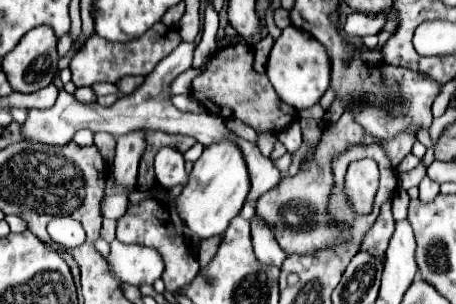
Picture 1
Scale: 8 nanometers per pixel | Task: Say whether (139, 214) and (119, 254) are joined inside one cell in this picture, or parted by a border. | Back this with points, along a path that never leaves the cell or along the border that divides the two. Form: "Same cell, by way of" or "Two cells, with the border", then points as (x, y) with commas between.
Two cells, with the border (117, 238), (125, 245), (137, 244), (156, 249), (161, 254), (162, 262), (164, 262), (164, 272), (161, 278)

